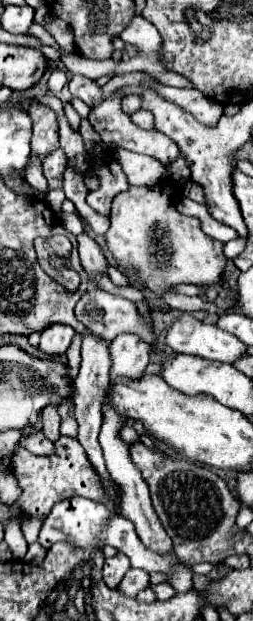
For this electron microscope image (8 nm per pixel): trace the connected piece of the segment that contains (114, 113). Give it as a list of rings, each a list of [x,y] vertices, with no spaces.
[[[116,90],[116,92],[112,92],[112,94],[102,102],[102,106],[92,108],[92,112],[90,112],[90,116],[88,116],[92,128],[100,134],[102,142],[104,142],[108,148],[126,148],[126,150],[132,150],[132,152],[140,152],[140,154],[154,156],[154,158],[158,158],[158,160],[160,160],[162,164],[166,164],[166,166],[168,166],[170,162],[174,162],[176,156],[178,156],[178,144],[176,144],[174,140],[170,140],[166,134],[162,134],[162,132],[150,132],[150,130],[138,128],[138,126],[132,122],[130,114],[126,114],[126,112],[122,110],[122,100],[124,100],[124,96],[120,94],[120,90]]]

